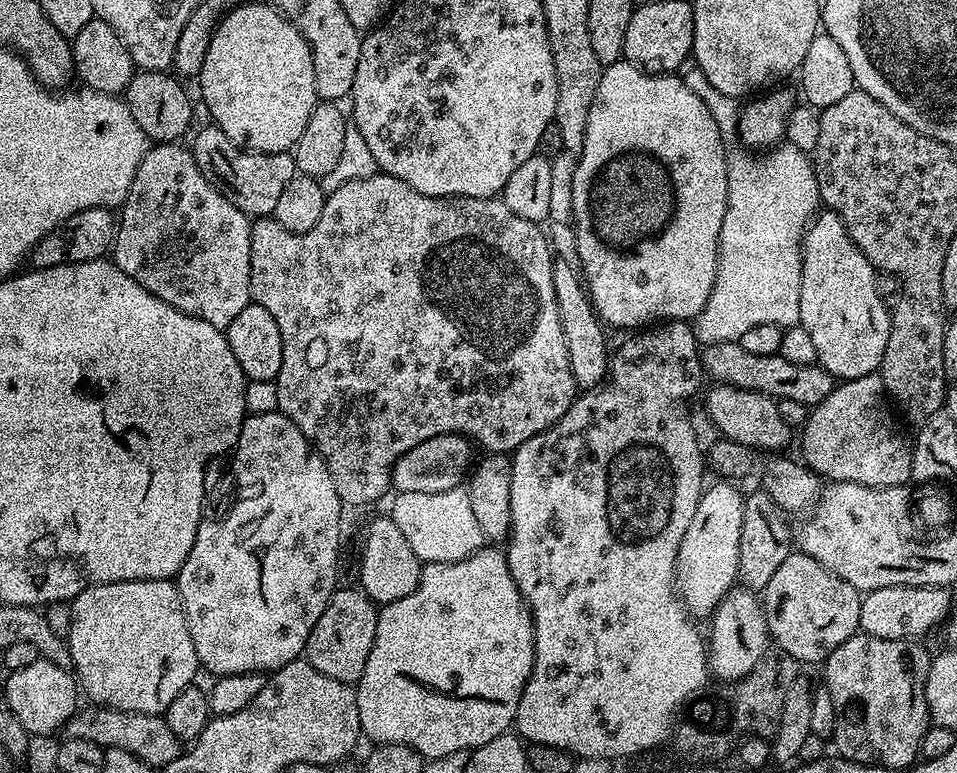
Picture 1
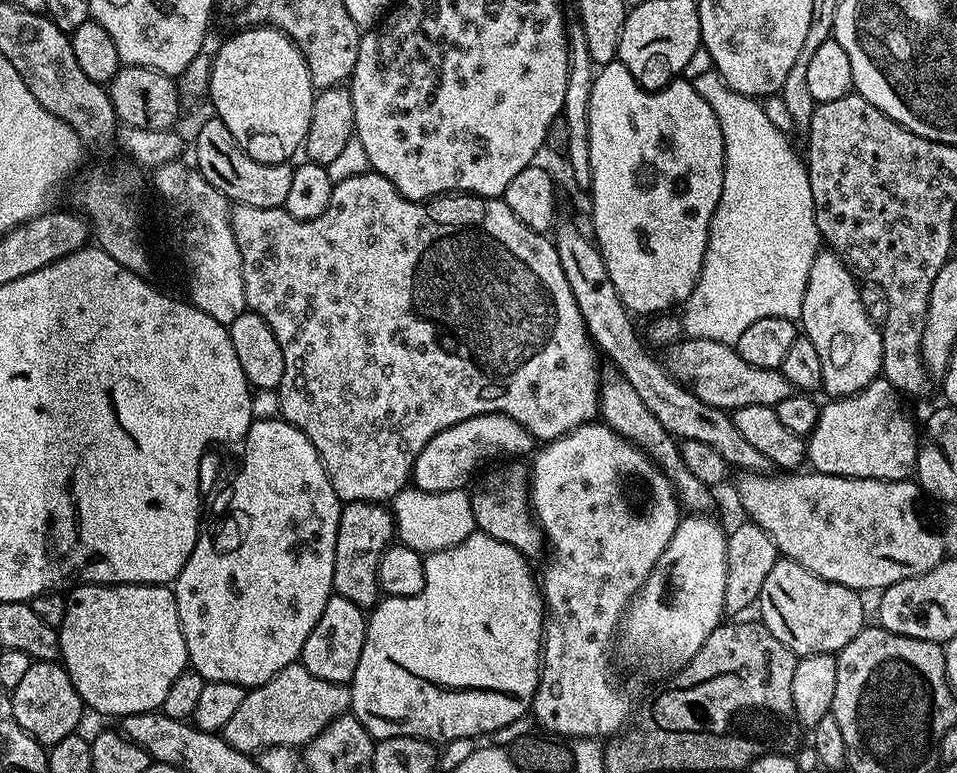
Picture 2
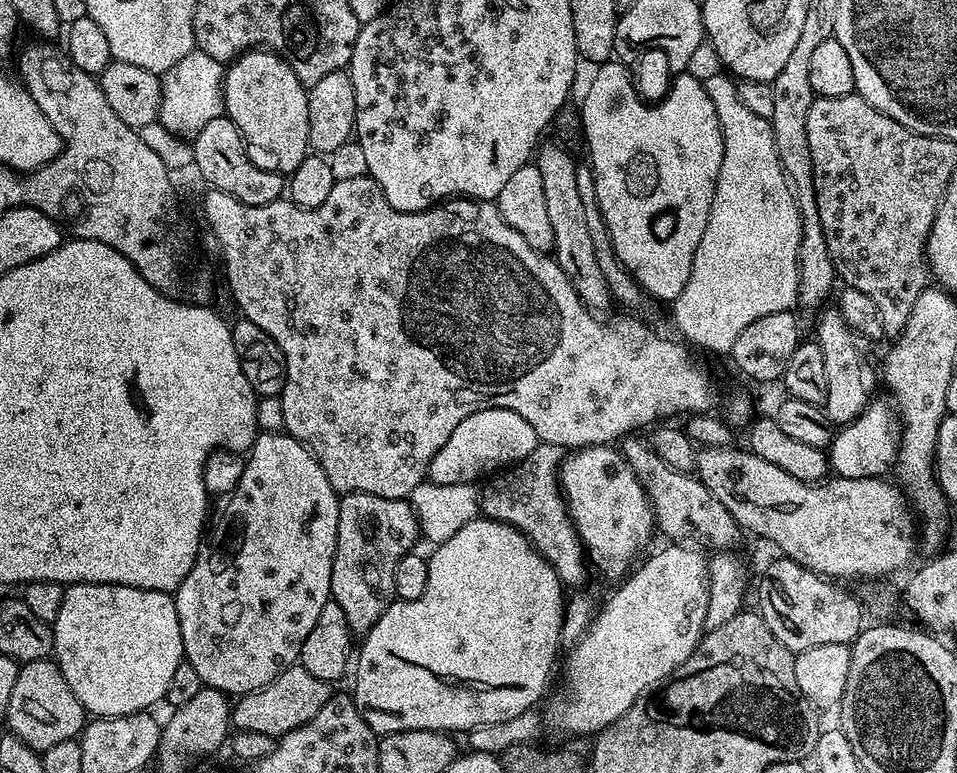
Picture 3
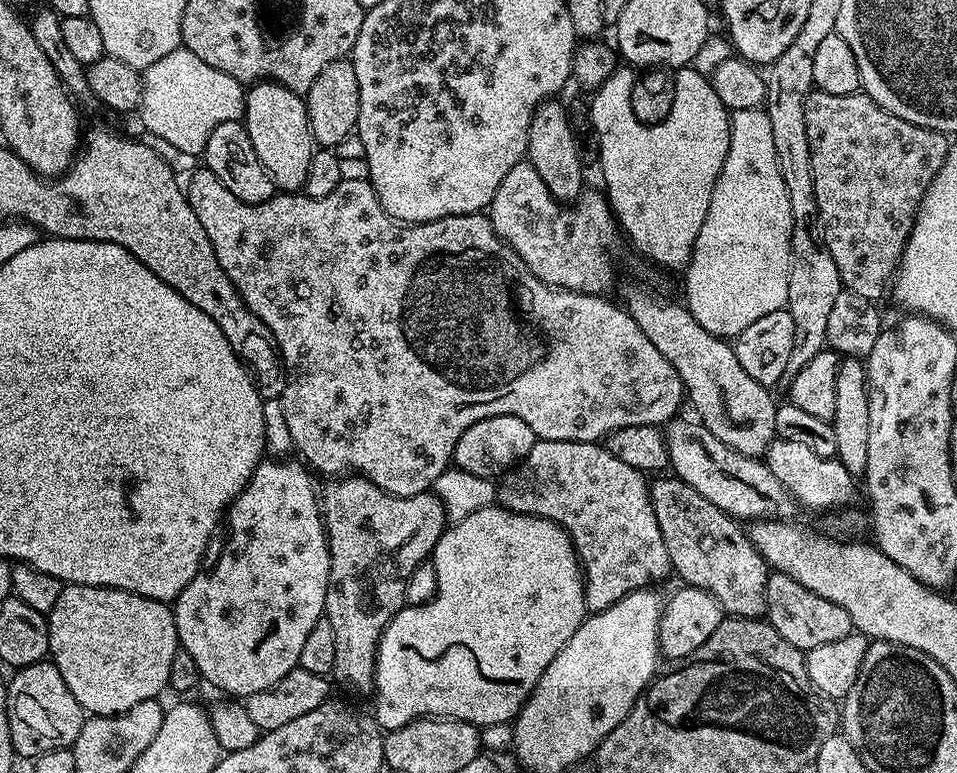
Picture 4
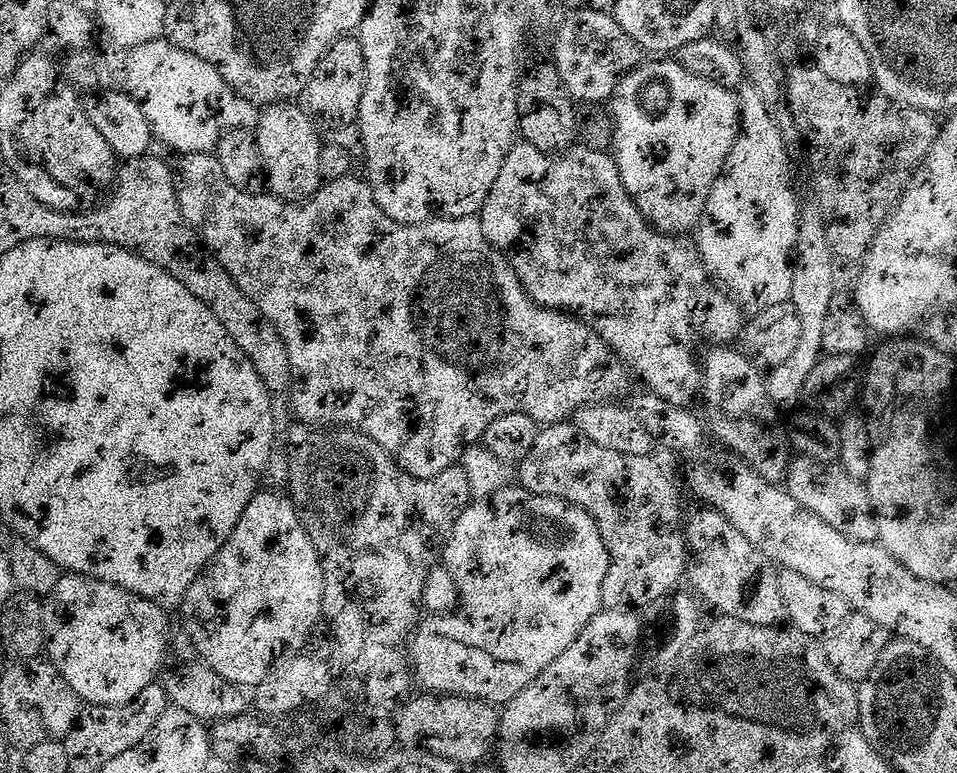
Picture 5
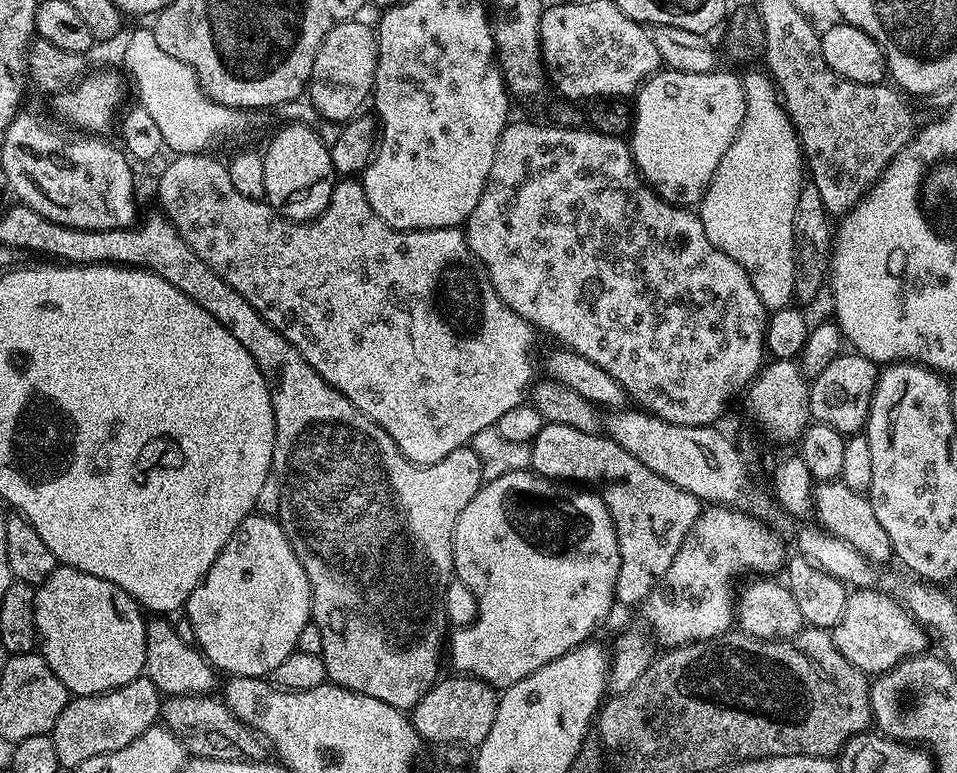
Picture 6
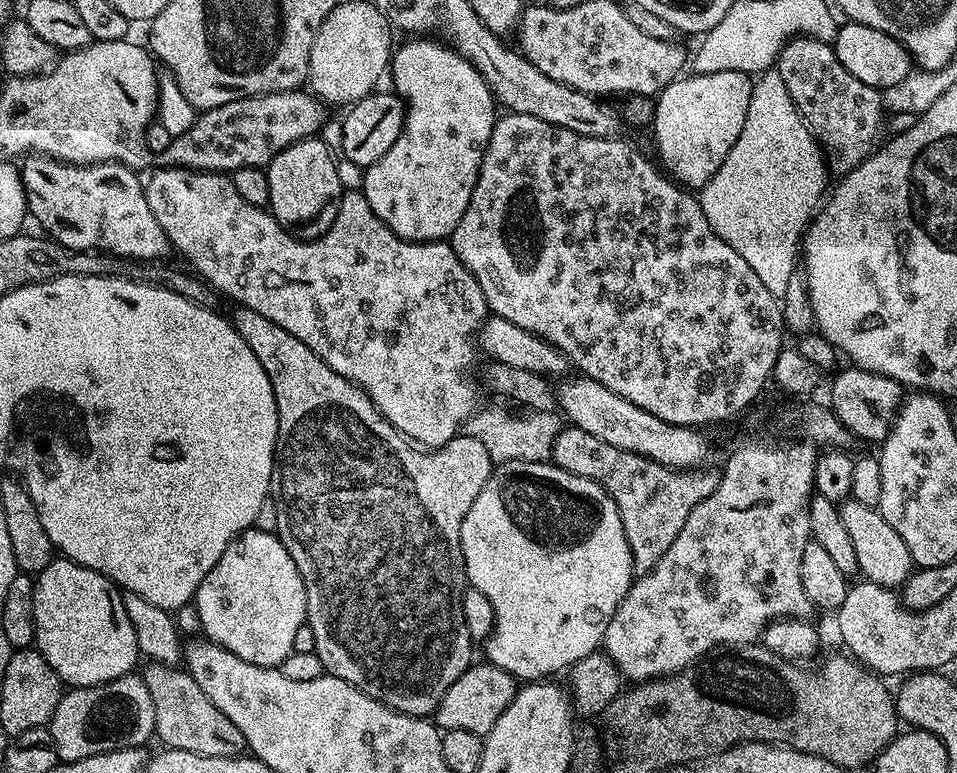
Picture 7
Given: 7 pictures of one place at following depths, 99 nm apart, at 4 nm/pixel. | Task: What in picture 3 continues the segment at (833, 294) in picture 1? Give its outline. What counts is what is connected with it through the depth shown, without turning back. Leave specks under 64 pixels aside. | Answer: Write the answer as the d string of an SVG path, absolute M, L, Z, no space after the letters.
M824 310L819 313L820 321L816 324L815 343L819 344L822 354L826 358L826 398L822 405L828 421L834 426L843 426L851 423L852 420L858 418L870 401L874 394L872 391L876 388L876 380L878 384L878 364L872 361L873 345L868 341L861 332L856 332L840 317L839 311Z

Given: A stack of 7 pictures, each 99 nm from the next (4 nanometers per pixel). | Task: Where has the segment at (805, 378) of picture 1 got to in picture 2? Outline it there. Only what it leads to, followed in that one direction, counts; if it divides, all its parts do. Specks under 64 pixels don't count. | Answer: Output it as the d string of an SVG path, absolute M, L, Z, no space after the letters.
M684 338L671 345L667 352L666 367L669 373L710 406L725 410L755 404L775 408L782 398L794 395L791 382L781 374L779 368L750 366L750 362L746 362L733 345L714 342L710 338Z

